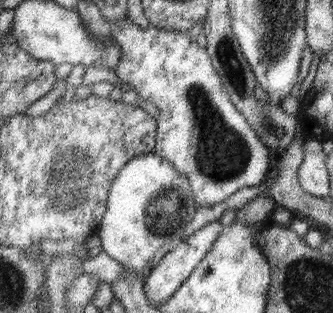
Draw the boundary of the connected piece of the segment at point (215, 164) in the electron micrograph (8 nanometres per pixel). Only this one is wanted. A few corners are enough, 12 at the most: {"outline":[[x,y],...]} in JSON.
{"outline":[[110,21],[116,75],[198,207],[264,183],[268,147],[190,30]]}

